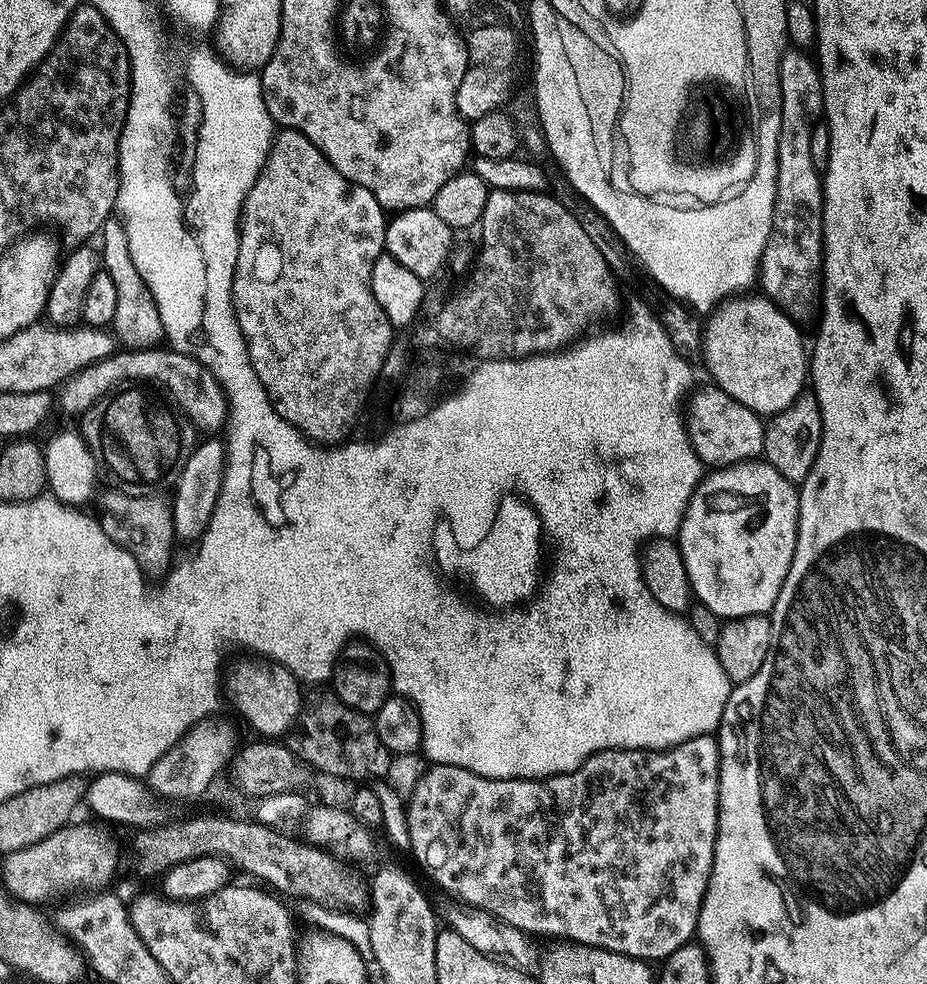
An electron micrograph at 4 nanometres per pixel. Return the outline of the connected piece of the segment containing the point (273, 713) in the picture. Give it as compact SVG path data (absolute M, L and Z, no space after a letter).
M252 658L256 660L244 660L236 664L226 672L226 692L232 695L232 704L244 715L244 720L250 727L264 738L280 738L291 729L295 723L296 715L302 707L302 695L300 696L301 681L286 666L277 664L267 658Z

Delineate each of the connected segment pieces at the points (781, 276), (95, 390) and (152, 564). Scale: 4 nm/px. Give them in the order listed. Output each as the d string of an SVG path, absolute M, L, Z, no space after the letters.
M804 50L785 52L780 58L778 74L782 86L782 130L778 130L778 178L772 229L760 259L758 284L759 287L764 287L761 288L763 295L776 303L791 320L815 321L818 305L822 300L824 271L824 181L814 166L810 140L824 111L824 81L820 78L817 61Z
M171 346L154 348L130 348L113 351L112 355L88 364L81 372L64 381L58 392L58 404L72 415L79 417L88 412L108 392L125 386L149 386L157 384L169 392L171 403L182 410L187 423L200 434L216 434L225 427L228 418L228 397L220 384L193 356L177 352Z
M108 492L100 500L98 519L105 534L135 558L141 573L149 572L150 575L159 577L169 571L168 563L172 560L172 544L176 540L176 531L172 521L172 505L167 499Z

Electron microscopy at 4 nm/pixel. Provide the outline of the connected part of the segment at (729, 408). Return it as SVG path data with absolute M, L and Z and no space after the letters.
M700 388L686 400L686 427L692 439L692 449L705 466L736 464L741 460L756 458L764 450L765 421L759 412L742 406L721 388Z

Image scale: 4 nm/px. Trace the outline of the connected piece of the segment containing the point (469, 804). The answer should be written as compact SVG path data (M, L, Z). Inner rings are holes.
M709 734L699 736L693 740L682 742L673 748L663 750L645 750L642 748L608 748L605 752L595 752L591 758L578 770L573 772L560 772L557 776L546 776L543 780L491 780L482 778L470 770L462 770L462 766L446 766L445 764L432 764L420 776L420 781L412 788L412 797L409 795L406 800L406 811L408 813L408 835L406 844L412 847L412 856L418 863L424 864L424 868L450 892L454 892L459 901L472 904L475 908L484 908L488 912L493 912L499 920L504 920L510 926L518 926L518 930L529 934L546 934L548 938L559 938L564 942L574 944L585 944L586 946L598 946L602 950L614 950L618 954L633 956L636 960L645 962L662 962L674 950L678 950L684 944L689 943L696 936L696 927L700 917L700 907L704 901L704 895L710 882L712 873L712 863L714 862L714 846L716 845L716 827L718 826L718 810L720 809L720 745L715 735Z

